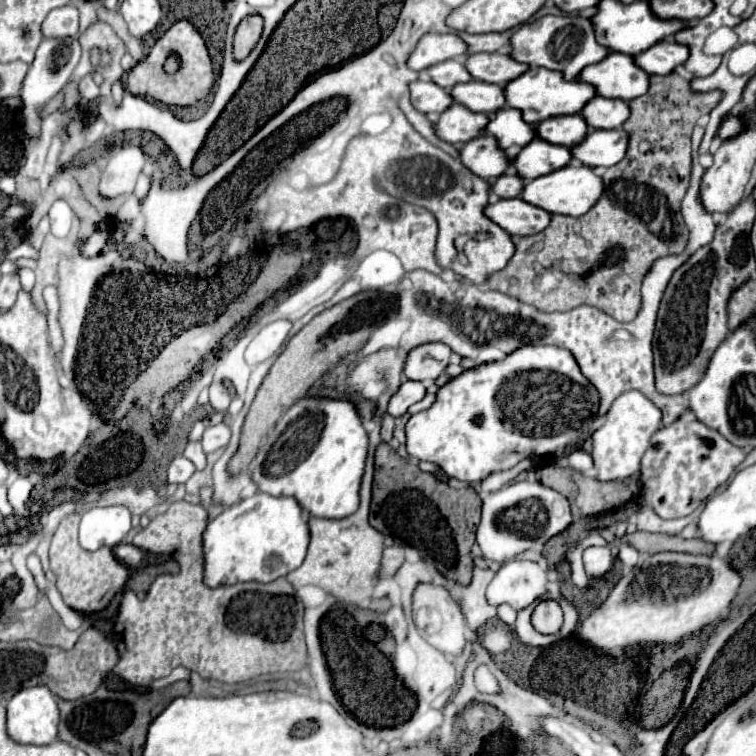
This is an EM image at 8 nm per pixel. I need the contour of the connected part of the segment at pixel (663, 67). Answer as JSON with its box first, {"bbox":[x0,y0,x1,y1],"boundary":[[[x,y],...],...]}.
{"bbox":[635,41,689,75],"boundary":[[[659,41],[643,53],[635,55],[635,65],[639,65],[649,75],[667,75],[677,65],[681,65],[687,55],[689,49],[685,45],[679,45],[675,41]]]}

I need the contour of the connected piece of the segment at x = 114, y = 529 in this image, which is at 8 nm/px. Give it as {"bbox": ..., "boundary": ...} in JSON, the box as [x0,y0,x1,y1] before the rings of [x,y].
{"bbox":[79,507,131,551],"boundary":[[[93,507],[83,513],[79,525],[79,543],[87,551],[103,545],[119,545],[131,529],[131,513],[127,507]]]}

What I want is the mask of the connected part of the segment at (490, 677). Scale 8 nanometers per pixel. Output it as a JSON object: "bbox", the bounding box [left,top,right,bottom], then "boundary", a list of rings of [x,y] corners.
{"bbox":[475,665,501,693],"boundary":[[[481,665],[481,667],[475,671],[475,685],[477,685],[477,689],[483,691],[483,693],[495,693],[495,691],[499,693],[499,689],[501,689],[501,685],[499,685],[493,669],[487,667],[487,665]]]}

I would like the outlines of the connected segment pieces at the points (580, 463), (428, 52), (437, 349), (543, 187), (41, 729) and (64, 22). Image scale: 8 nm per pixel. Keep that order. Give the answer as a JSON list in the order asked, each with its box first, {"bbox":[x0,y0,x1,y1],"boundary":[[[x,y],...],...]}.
[{"bbox":[567,449,593,473],"boundary":[[[575,449],[575,451],[571,451],[569,457],[567,457],[567,461],[569,461],[569,465],[571,465],[573,469],[583,471],[583,473],[593,469],[593,459],[591,459],[591,455],[589,455],[585,449]]]},{"bbox":[407,35,467,71],"boundary":[[[423,35],[407,59],[407,67],[413,71],[427,69],[435,63],[465,55],[467,45],[457,35]]]},{"bbox":[403,343,451,381],"boundary":[[[423,343],[407,353],[403,375],[411,381],[437,379],[449,365],[451,349],[443,343]]]},{"bbox":[521,163,603,217],"boundary":[[[569,163],[553,173],[547,173],[547,175],[541,175],[541,177],[529,181],[523,187],[521,199],[535,207],[547,209],[547,213],[553,213],[553,215],[559,213],[559,215],[569,215],[569,217],[581,217],[595,205],[595,201],[601,197],[601,193],[603,193],[601,177],[595,175],[595,171],[591,167],[579,165],[579,163]]]},{"bbox":[7,687,57,745],"boundary":[[[29,687],[7,703],[7,733],[17,743],[47,745],[57,739],[57,697],[45,687]]]},{"bbox":[41,7,79,37],"boundary":[[[75,7],[53,9],[41,25],[43,37],[73,37],[79,29],[79,11]]]}]

